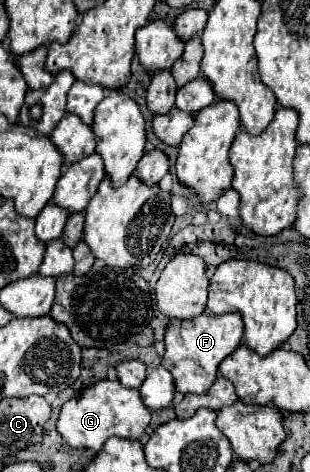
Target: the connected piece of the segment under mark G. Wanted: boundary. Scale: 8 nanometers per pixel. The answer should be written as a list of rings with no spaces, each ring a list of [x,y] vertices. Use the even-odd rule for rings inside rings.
[[[118,379],[98,381],[92,387],[84,389],[80,397],[64,403],[58,417],[58,431],[64,441],[74,449],[92,449],[100,451],[106,439],[112,435],[124,439],[142,439],[146,427],[150,425],[150,411],[144,407],[140,393],[136,389],[126,389]]]

